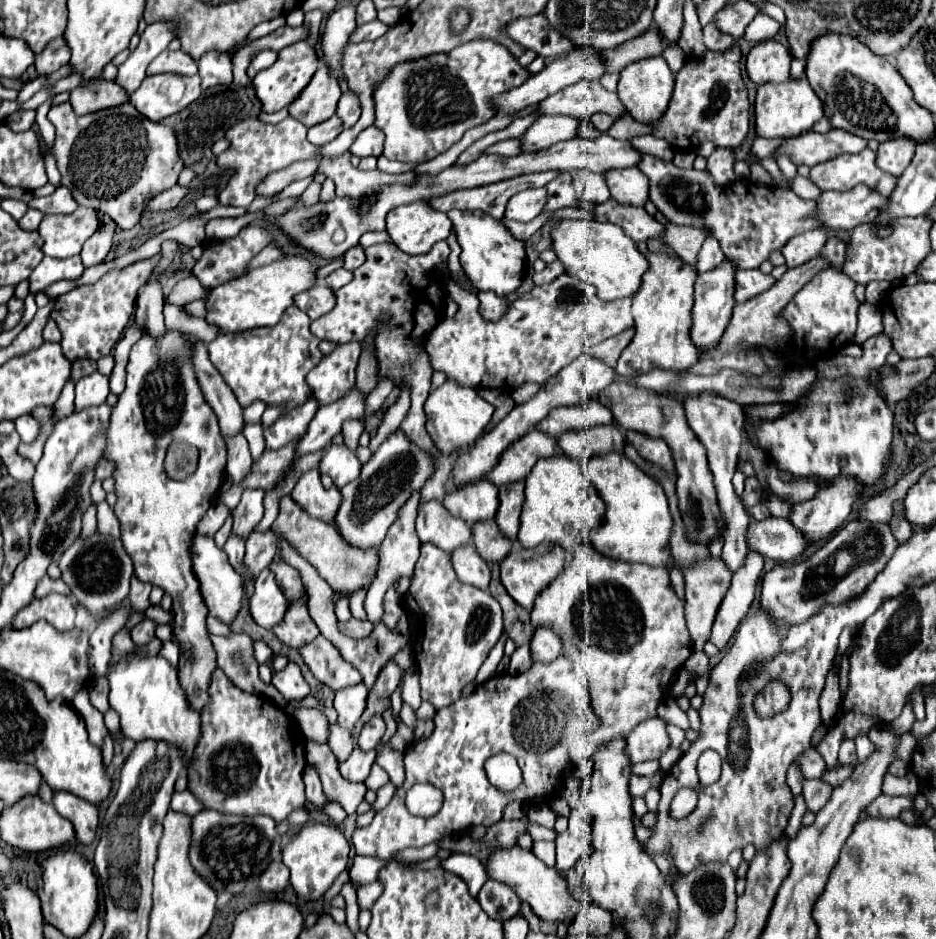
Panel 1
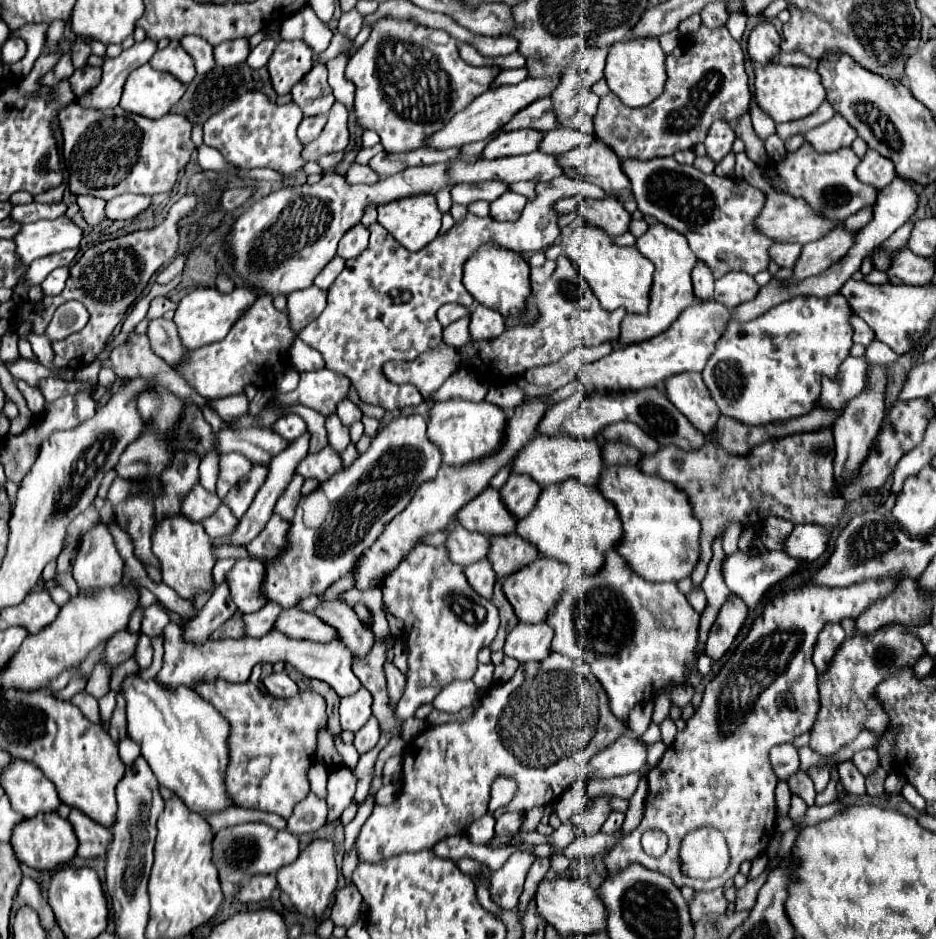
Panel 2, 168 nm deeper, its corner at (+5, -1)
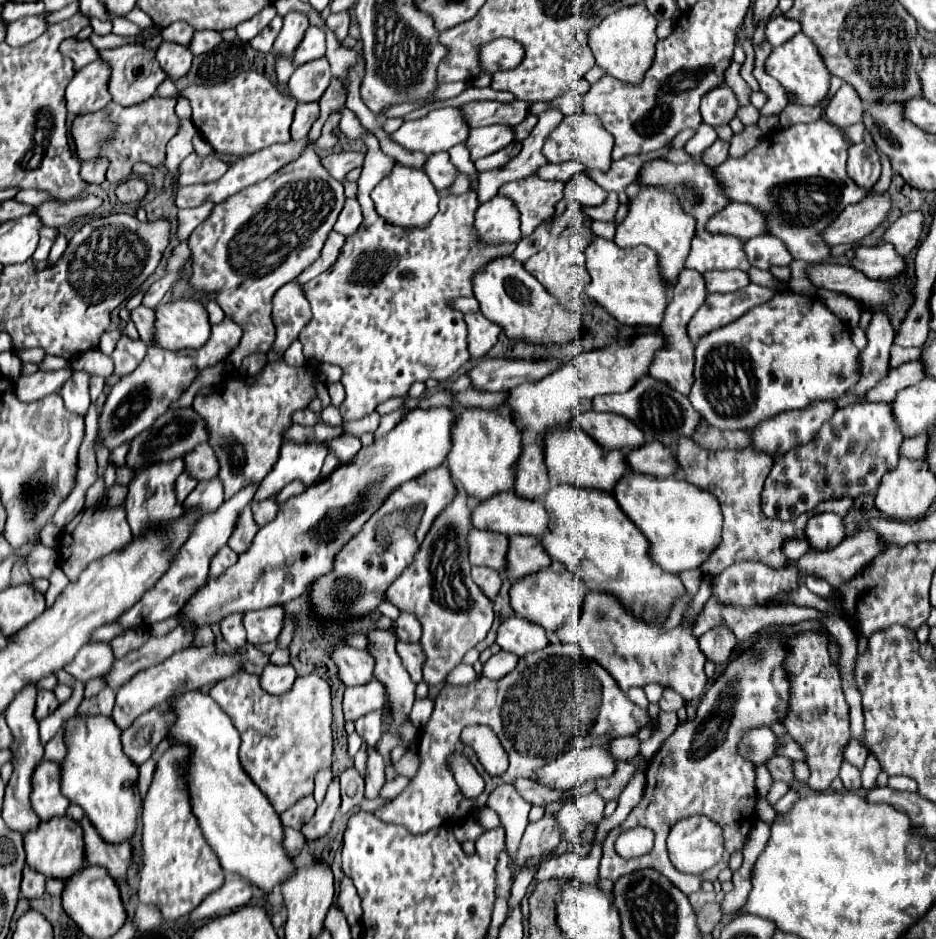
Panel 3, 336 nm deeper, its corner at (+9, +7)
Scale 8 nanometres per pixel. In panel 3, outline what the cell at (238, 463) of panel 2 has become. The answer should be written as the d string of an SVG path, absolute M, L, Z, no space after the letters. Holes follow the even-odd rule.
M208 443L198 445L198 449L188 453L186 457L186 471L192 477L198 477L200 481L212 481L214 477L218 477L220 463L214 455L214 449Z

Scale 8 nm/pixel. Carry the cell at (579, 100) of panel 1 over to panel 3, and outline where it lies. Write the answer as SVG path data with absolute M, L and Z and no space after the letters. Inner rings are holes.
M518 99L512 103L474 101L474 103L466 103L462 109L466 113L466 121L472 127L486 127L494 123L518 125L530 115L530 103Z

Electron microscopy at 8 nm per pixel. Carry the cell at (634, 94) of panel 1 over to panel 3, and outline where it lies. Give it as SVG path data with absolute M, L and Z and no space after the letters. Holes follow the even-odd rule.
M644 3L632 5L628 9L620 9L606 17L598 29L592 29L590 37L590 49L596 57L596 65L602 67L608 75L628 83L628 85L638 85L642 83L646 71L654 63L654 47L656 47L656 17L648 13Z

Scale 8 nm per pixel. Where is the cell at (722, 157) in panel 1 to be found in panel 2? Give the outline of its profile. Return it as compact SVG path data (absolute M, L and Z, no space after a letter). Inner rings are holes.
M714 121L704 141L708 157L712 157L718 163L722 157L726 157L732 151L734 139L736 139L736 133L732 125L728 125L728 121Z

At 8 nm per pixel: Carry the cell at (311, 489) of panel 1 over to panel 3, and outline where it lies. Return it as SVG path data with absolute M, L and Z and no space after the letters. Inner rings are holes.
M276 495L268 497L268 501L258 501L258 503L252 505L252 513L254 513L258 525L270 523L270 521L276 517L278 509L280 509L280 505L278 505L278 501L276 501Z

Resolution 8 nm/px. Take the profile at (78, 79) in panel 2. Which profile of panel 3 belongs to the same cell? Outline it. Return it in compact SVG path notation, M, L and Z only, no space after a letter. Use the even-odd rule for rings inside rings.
M66 39L60 45L60 51L70 57L74 61L74 69L80 71L82 67L86 67L88 63L98 59L98 51L92 47L92 43L86 41L76 41L76 39Z

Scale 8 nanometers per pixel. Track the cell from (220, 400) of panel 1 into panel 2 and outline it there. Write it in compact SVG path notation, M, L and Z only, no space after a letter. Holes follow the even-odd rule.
M164 317L160 319L152 319L148 323L148 331L146 331L148 339L150 339L150 347L152 351L162 357L166 363L176 363L180 361L180 357L184 357L188 351L180 345L178 333L176 333L176 325Z

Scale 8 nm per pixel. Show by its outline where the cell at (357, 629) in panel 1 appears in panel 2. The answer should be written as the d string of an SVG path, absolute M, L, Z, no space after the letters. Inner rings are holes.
M286 609L280 613L280 617L274 621L274 629L292 637L292 639L310 639L310 641L334 641L338 639L336 629L320 621L316 615L304 611L304 609Z

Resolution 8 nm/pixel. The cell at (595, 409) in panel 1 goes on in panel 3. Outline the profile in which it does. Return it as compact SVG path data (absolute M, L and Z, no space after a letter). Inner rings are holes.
M650 375L642 377L630 391L614 395L598 395L592 401L592 411L608 411L634 421L646 435L646 441L664 441L664 445L674 447L678 437L688 437L700 423L700 413L692 409L688 397L670 389L664 381L656 381Z

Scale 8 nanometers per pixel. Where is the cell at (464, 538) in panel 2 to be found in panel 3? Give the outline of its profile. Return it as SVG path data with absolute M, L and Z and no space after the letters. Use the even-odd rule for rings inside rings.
M472 529L468 533L468 545L470 545L470 565L486 565L500 573L504 573L506 567L506 549L508 549L508 537L502 533L492 531L480 531Z

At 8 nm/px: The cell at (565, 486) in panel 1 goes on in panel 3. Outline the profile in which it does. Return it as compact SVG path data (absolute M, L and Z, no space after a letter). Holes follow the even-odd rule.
M554 485L542 497L542 505L548 511L548 517L552 519L552 525L542 535L540 541L552 559L564 563L572 573L576 573L584 581L584 585L588 589L616 593L616 597L620 597L624 607L630 609L632 613L636 613L636 617L648 617L648 619L660 619L660 621L668 619L674 599L682 597L686 593L686 589L678 575L666 573L650 561L648 539L626 517L626 513L620 509L620 505L616 503L612 493L602 491L602 489L582 489L576 485Z

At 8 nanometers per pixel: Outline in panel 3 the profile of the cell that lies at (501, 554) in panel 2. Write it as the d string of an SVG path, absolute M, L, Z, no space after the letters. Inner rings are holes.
M512 535L508 537L508 557L506 557L506 577L510 581L520 579L524 573L540 571L552 563L548 553L544 553L544 547L538 537L532 535ZM538 541L538 549L536 549Z

